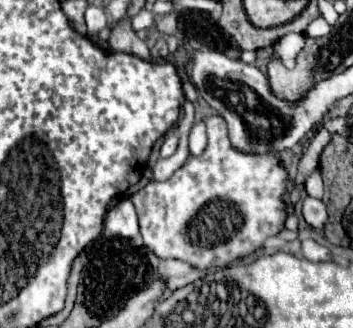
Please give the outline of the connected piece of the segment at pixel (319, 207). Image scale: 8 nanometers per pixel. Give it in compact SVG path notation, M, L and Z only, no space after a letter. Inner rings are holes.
M306 197L302 203L302 217L304 221L314 227L314 229L324 229L326 221L328 221L328 213L326 213L326 205L318 199Z

